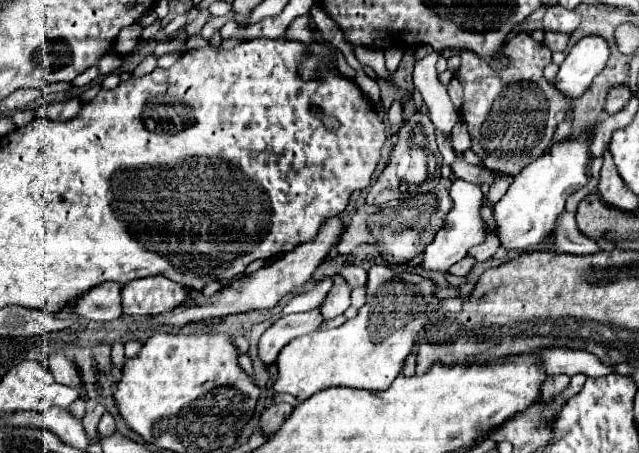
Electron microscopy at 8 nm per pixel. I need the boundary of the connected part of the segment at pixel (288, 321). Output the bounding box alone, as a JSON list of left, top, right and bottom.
[259,307,321,365]

